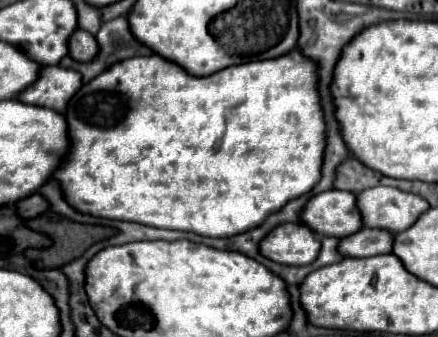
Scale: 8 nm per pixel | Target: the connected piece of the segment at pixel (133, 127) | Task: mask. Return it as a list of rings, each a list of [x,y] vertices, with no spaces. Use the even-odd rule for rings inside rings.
[[[294,47],[294,51],[278,59],[226,67],[210,77],[194,77],[174,61],[168,61],[160,55],[124,59],[122,63],[114,63],[114,67],[108,67],[102,75],[94,77],[90,83],[82,85],[72,99],[64,113],[72,139],[70,157],[54,177],[62,183],[62,191],[70,201],[70,205],[94,217],[134,221],[134,223],[162,227],[162,229],[194,231],[204,237],[234,237],[258,227],[266,217],[278,213],[288,201],[308,193],[310,187],[314,187],[322,177],[322,163],[324,163],[324,149],[326,149],[326,123],[324,123],[324,113],[318,95],[318,65],[306,59],[306,55],[298,51],[298,47]]]

